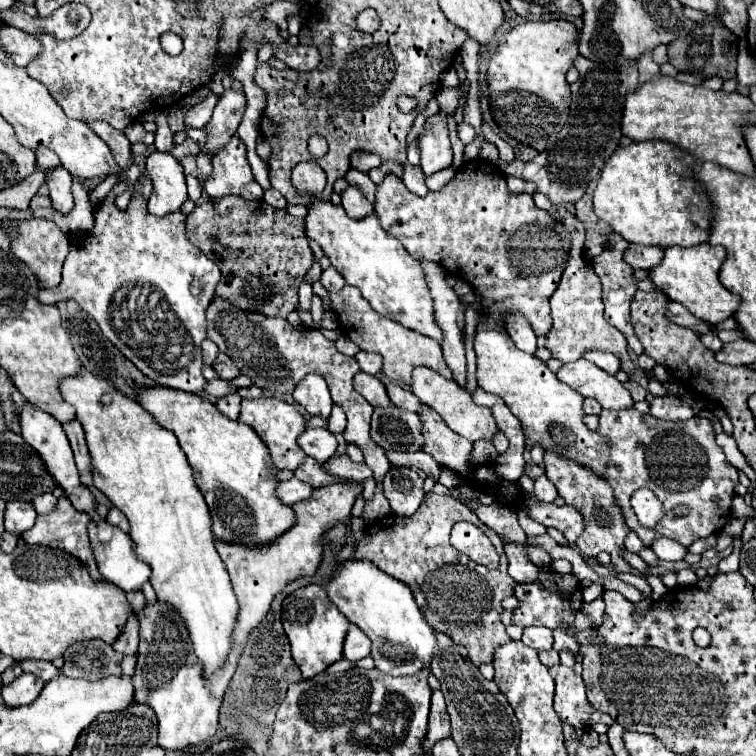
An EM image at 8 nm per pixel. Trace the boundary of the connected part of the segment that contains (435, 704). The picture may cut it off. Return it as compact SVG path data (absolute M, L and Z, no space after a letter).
M436 690L432 694L432 708L430 708L430 720L428 720L428 734L424 738L424 750L430 752L432 746L444 738L450 738L450 716L446 712L442 692Z

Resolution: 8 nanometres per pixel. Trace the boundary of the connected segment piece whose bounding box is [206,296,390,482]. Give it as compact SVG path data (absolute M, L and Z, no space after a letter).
M214 296L212 304L208 306L206 322L208 338L218 346L220 352L224 352L238 364L240 374L250 376L252 384L262 390L292 394L296 384L304 376L308 376L310 372L320 374L330 386L334 404L338 404L348 416L348 424L344 430L346 442L354 442L360 446L360 450L364 452L364 462L374 470L376 482L382 482L382 476L390 470L390 462L384 450L376 446L370 438L370 416L374 408L352 388L352 378L360 370L356 358L340 354L334 342L326 340L316 328L292 326L288 324L288 320L278 316L260 316L258 312L244 312L234 304L228 304L228 300L220 296Z

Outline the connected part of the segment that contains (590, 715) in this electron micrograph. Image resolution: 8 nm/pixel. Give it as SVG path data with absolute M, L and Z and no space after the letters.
M556 664L550 668L550 676L556 682L554 710L564 724L570 724L570 726L582 728L582 730L594 726L596 722L612 726L614 720L608 714L598 712L588 704L584 682L580 676L576 676L572 672L572 668Z

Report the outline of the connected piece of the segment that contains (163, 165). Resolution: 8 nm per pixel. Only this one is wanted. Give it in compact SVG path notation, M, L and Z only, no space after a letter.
M156 150L148 154L146 170L154 182L152 196L148 198L148 212L154 216L164 216L180 210L180 206L188 200L184 168L180 162L172 154Z

